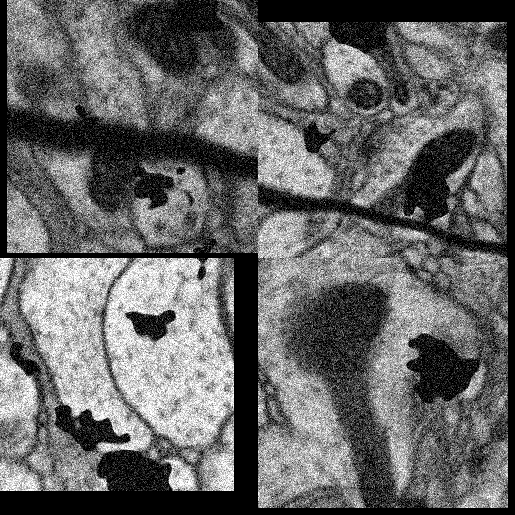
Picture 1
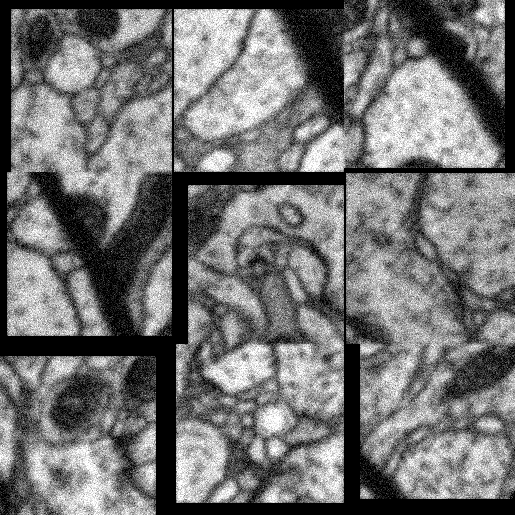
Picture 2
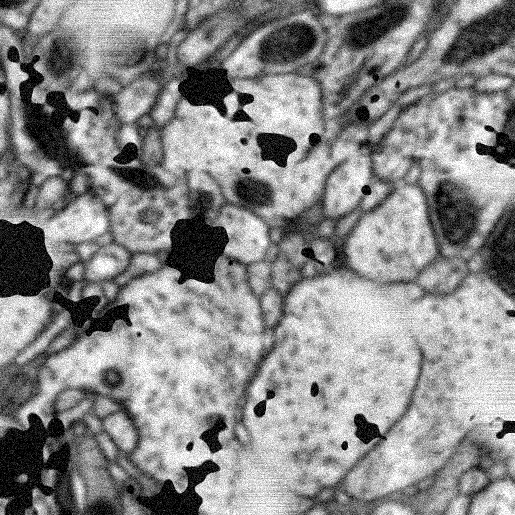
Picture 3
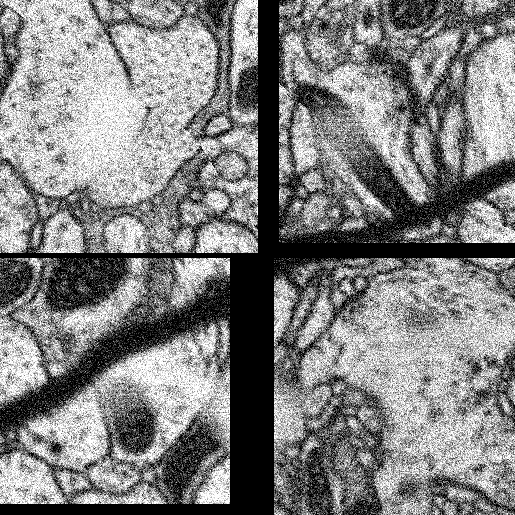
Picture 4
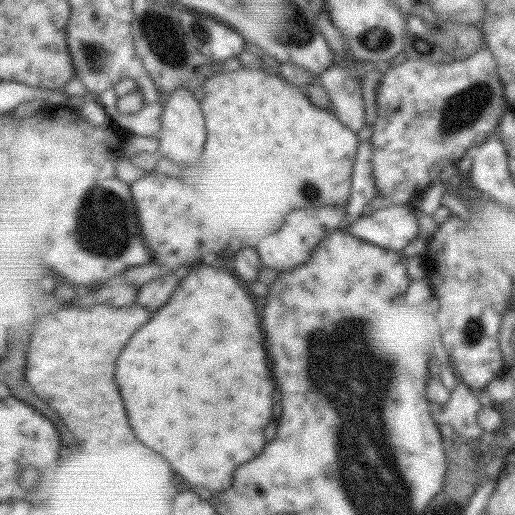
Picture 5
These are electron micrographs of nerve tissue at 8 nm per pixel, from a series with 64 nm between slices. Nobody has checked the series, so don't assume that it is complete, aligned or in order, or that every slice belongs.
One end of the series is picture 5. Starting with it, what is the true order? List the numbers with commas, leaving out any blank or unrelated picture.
5, 1, 4, 3, 2

